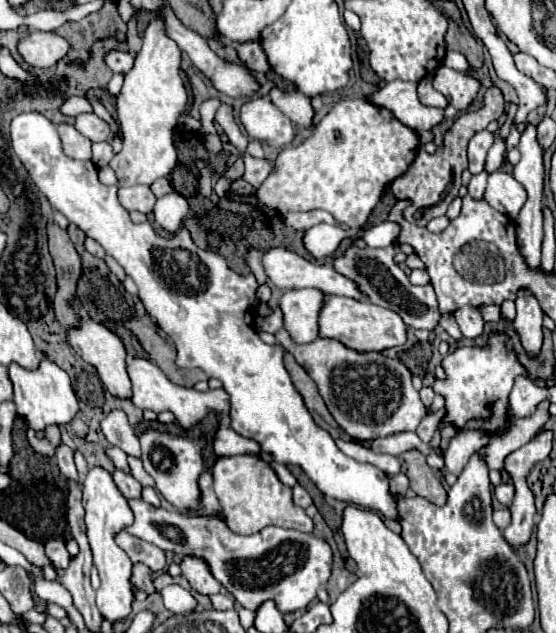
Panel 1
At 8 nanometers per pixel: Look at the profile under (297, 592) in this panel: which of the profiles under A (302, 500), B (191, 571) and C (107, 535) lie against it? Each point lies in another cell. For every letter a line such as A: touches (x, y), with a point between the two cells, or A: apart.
A: apart
B: touches (207, 564)
C: touches (132, 514)

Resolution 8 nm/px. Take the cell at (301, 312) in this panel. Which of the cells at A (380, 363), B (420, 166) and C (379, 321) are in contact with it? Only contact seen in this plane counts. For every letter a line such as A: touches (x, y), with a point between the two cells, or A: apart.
A: touches (296, 341)
B: apart
C: touches (319, 316)

